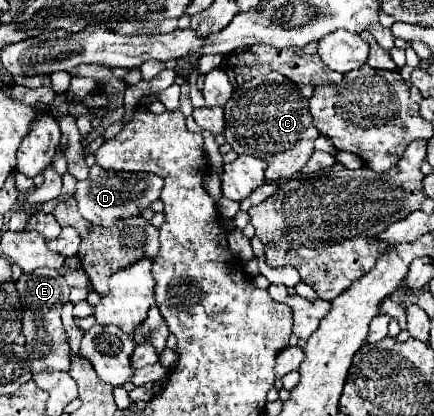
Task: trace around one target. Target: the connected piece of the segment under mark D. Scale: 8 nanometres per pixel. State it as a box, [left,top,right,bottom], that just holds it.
[75,165,163,227]

